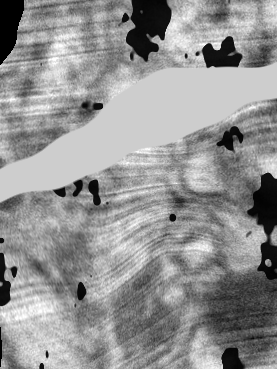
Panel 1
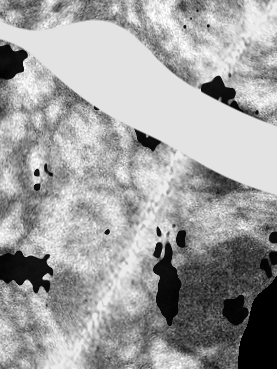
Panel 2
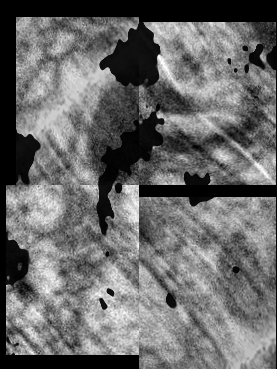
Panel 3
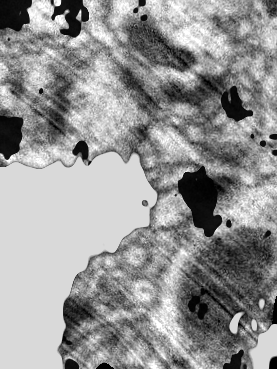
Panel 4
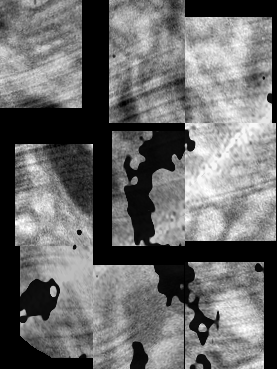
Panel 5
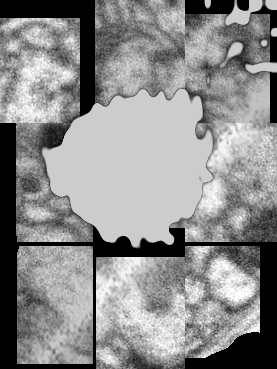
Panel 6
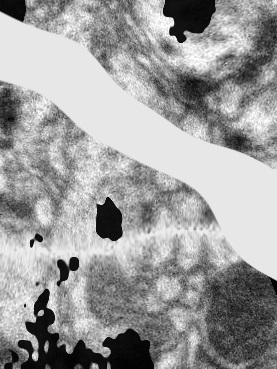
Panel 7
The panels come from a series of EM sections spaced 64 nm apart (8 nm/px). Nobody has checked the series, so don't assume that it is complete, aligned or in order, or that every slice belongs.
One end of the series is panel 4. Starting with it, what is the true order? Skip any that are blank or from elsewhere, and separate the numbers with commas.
4, 3, 7, 2, 1, 6, 5

